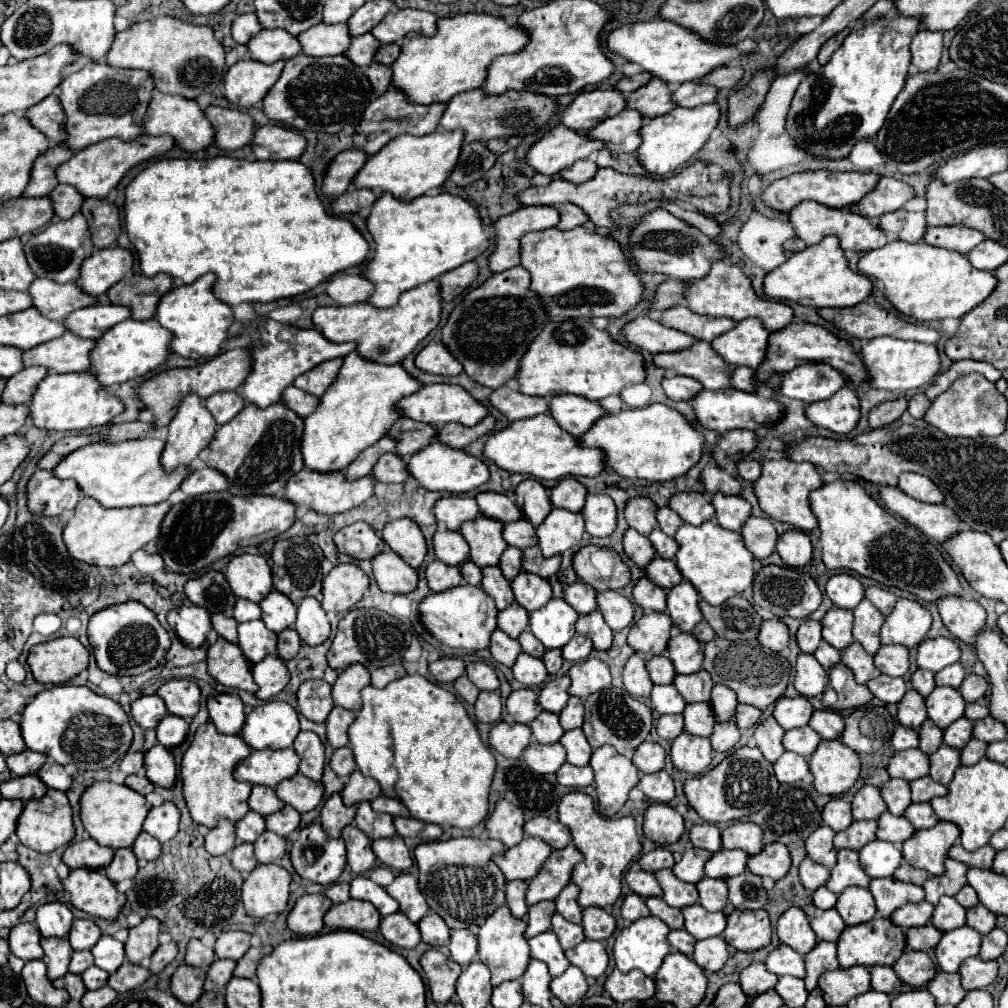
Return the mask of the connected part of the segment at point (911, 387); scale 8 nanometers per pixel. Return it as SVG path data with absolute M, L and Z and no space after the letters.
M878 337L878 339L868 341L862 347L860 359L868 371L870 385L874 389L884 389L884 391L896 391L896 393L916 391L932 383L934 377L940 373L940 357L938 357L936 345L926 345L926 343L916 343L916 341Z

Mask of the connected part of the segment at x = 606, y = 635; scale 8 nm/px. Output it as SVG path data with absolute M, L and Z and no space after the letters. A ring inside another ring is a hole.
M592 611L592 615L580 615L576 623L576 631L588 635L594 641L594 649L610 649L612 645L612 629L606 625L600 611Z

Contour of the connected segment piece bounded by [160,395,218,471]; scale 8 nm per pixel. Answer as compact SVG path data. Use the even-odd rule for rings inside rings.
M186 395L168 425L168 439L160 463L166 471L190 465L208 447L216 433L216 421L196 395Z

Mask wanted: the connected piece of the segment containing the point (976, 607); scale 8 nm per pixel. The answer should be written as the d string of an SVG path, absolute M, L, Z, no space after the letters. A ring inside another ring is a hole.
M948 595L944 599L938 599L936 605L952 637L958 637L968 645L974 645L976 635L982 631L986 623L986 611L982 609L982 605L974 599L966 599L960 595Z

